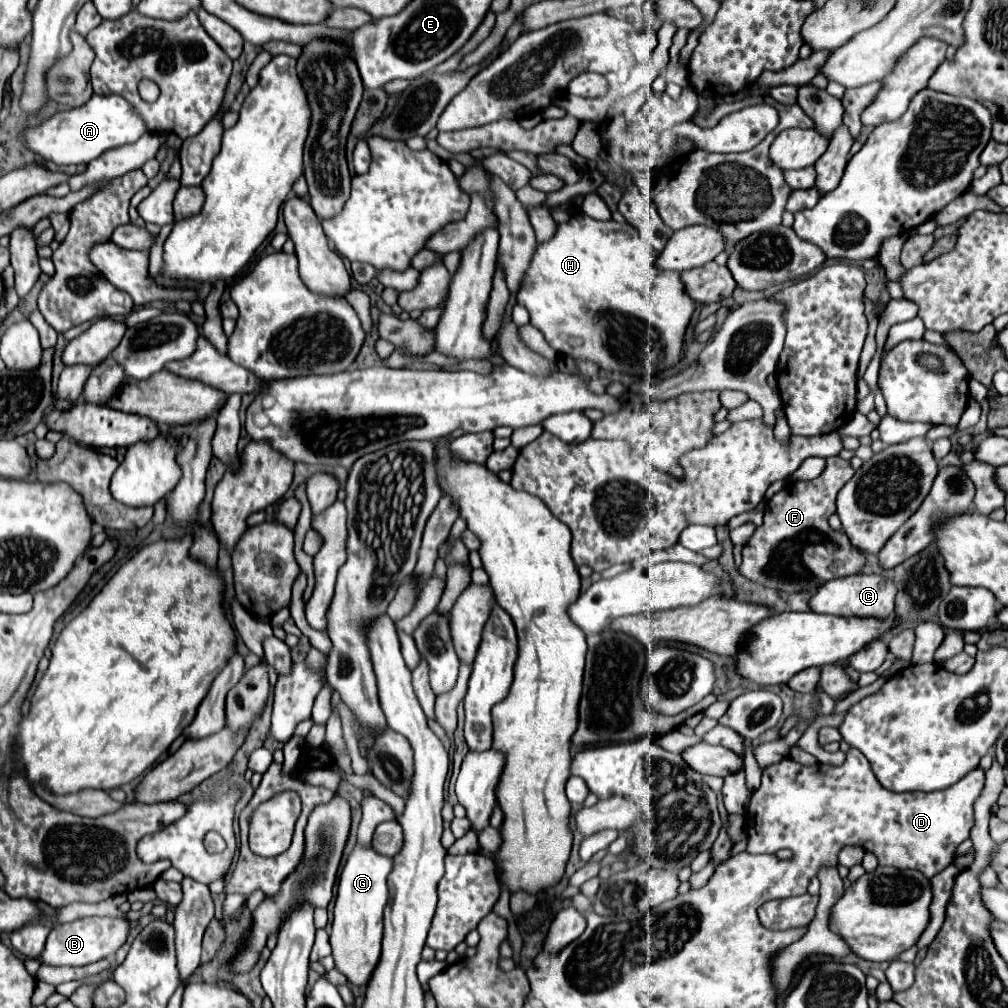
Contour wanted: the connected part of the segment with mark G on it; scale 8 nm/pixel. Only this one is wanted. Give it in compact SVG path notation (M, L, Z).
M371 846L355 850L349 854L347 864L339 878L339 892L335 902L335 918L331 930L331 948L335 968L345 974L347 982L353 986L369 984L369 972L381 956L381 936L383 936L383 910L389 898L387 876L393 868L393 858L377 854Z

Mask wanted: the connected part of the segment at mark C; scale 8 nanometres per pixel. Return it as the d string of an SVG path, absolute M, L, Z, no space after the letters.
M855 574L837 580L829 580L823 584L809 600L809 608L815 614L833 614L833 616L857 616L857 618L877 618L887 620L893 616L897 588L889 578L881 578L875 574Z

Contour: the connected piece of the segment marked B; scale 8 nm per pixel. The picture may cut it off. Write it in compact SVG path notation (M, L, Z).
M109 916L79 918L73 924L61 924L51 930L43 950L43 962L51 966L85 966L101 958L113 958L115 952L125 944L127 936L129 936L127 918L109 918Z

